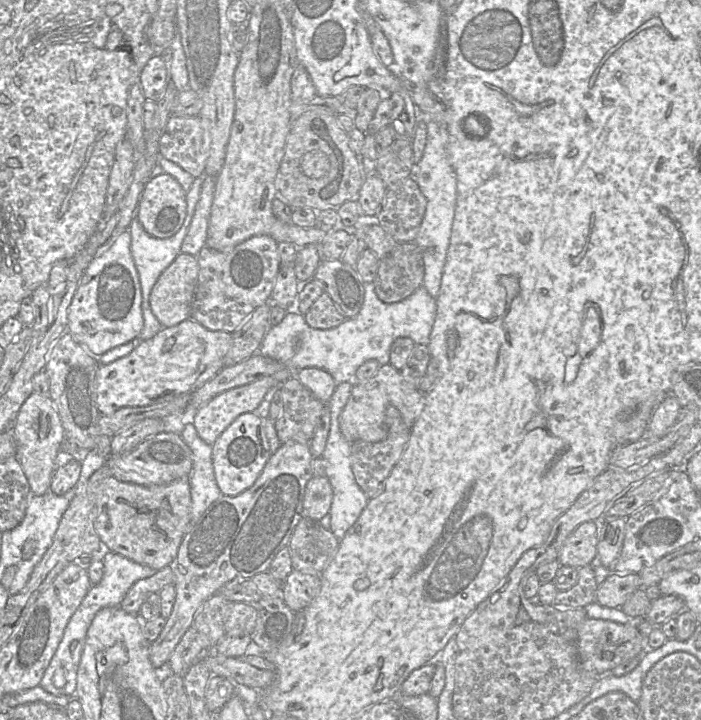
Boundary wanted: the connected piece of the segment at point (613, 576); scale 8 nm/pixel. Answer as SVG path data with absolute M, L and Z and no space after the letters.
M611 573L598 585L595 602L609 608L620 608L638 589L640 589L639 574Z

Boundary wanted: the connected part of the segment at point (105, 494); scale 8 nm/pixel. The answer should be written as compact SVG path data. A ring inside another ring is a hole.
M110 476L98 487L94 527L105 551L120 554L158 571L175 560L179 547L190 530L190 510L190 477L183 477L165 485L143 486L121 482Z

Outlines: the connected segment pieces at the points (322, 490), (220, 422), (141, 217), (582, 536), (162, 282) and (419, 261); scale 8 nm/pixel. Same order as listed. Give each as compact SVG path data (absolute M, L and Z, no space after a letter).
M326 476L315 477L308 481L303 500L303 517L320 521L330 512L333 490Z
M266 376L249 384L226 390L200 407L190 416L190 421L194 425L199 437L206 444L212 446L216 439L238 416L246 412L256 412L266 393L272 387L279 387L281 383L283 382L279 382L273 376Z
M167 173L148 180L139 200L136 217L143 229L155 238L173 236L186 215L186 193Z
M598 522L580 524L564 542L557 560L561 565L581 568L597 561Z
M181 252L158 278L149 304L162 327L172 327L190 318L198 272L197 256Z
M415 241L399 243L385 257L379 259L379 266L373 280L375 292L384 303L396 303L414 293L423 283L424 263L421 248Z

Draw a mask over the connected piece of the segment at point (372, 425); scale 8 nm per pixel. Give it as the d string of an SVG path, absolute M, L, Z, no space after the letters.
M390 363L382 365L376 373L364 381L352 381L349 399L339 416L339 426L344 438L351 444L356 441L379 442L387 438L385 424L388 406L396 407L406 427L412 428L424 407L424 394L409 384L400 371Z

